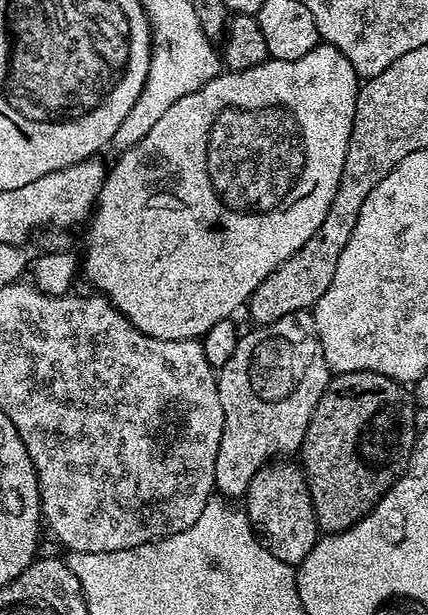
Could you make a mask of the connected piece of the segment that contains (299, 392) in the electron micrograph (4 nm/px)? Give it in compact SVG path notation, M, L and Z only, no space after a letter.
M308 311L296 312L270 324L262 324L240 337L235 354L217 372L219 406L223 406L223 438L219 438L219 454L215 458L215 488L226 498L244 497L251 486L251 478L264 464L278 458L289 458L300 453L301 443L307 434L307 422L323 398L331 373L323 358L321 343L313 329L313 317Z

